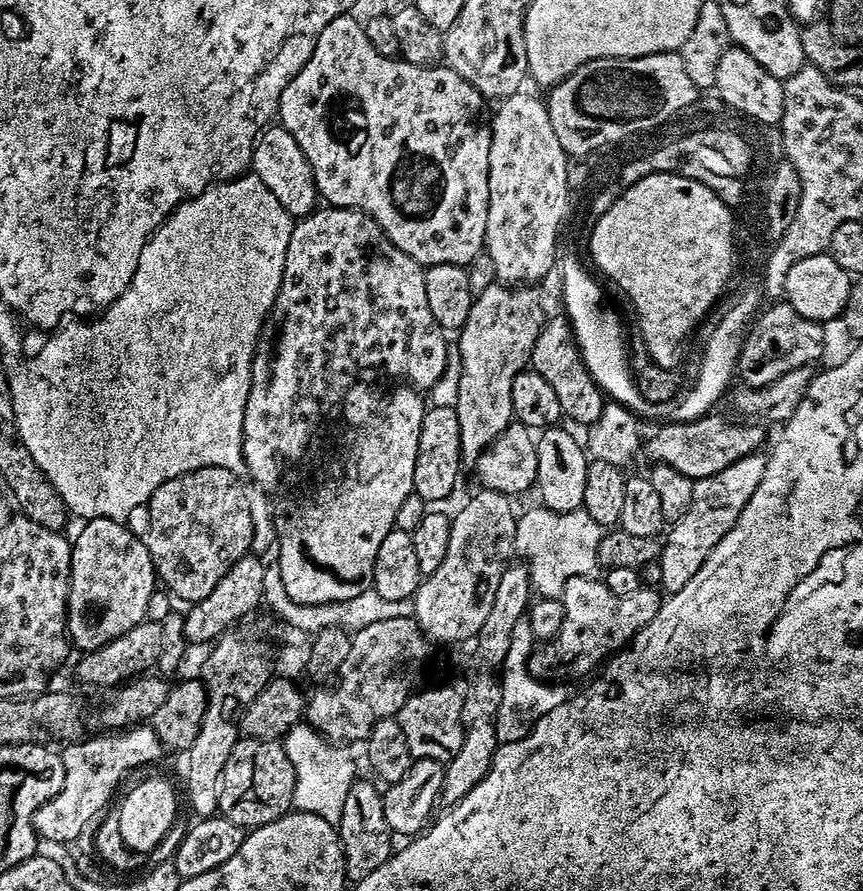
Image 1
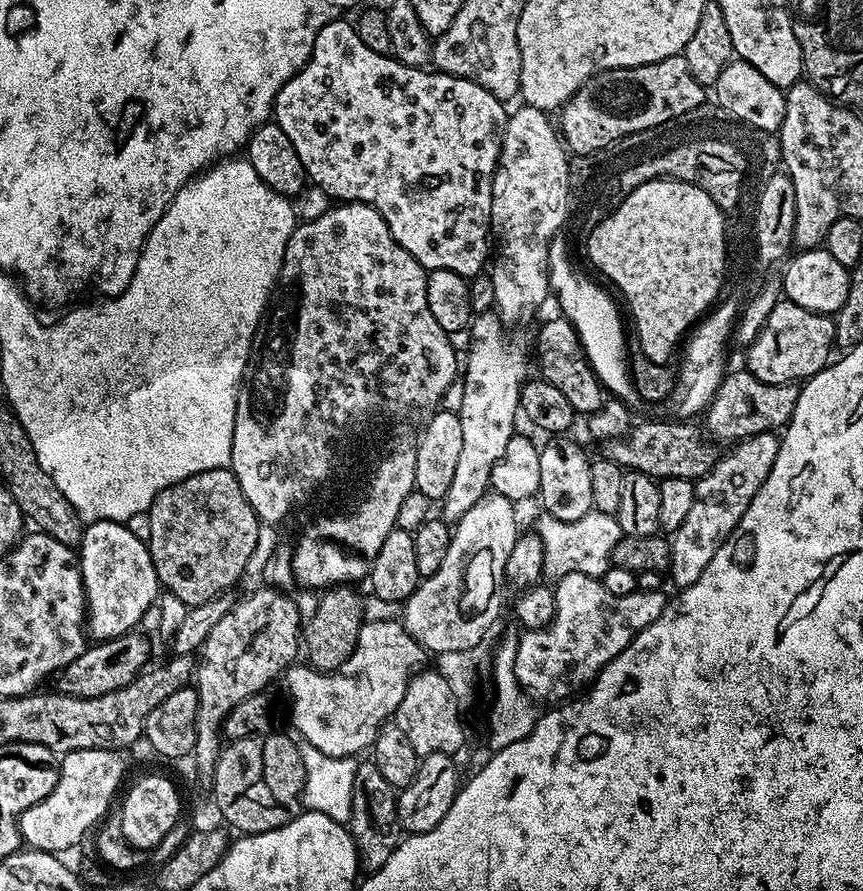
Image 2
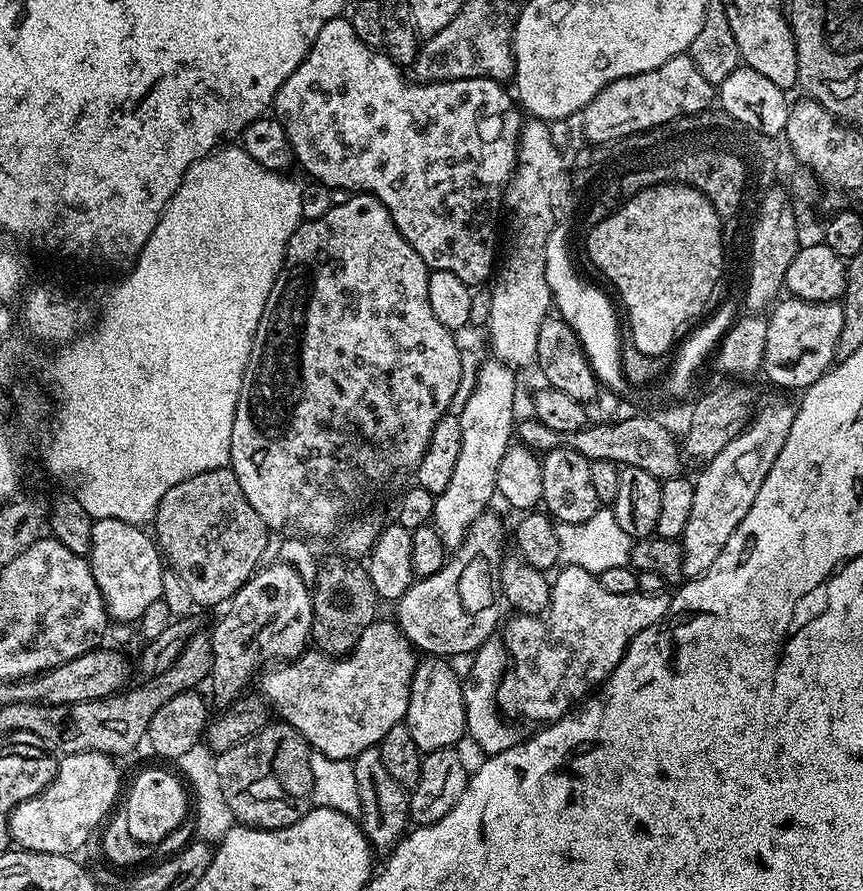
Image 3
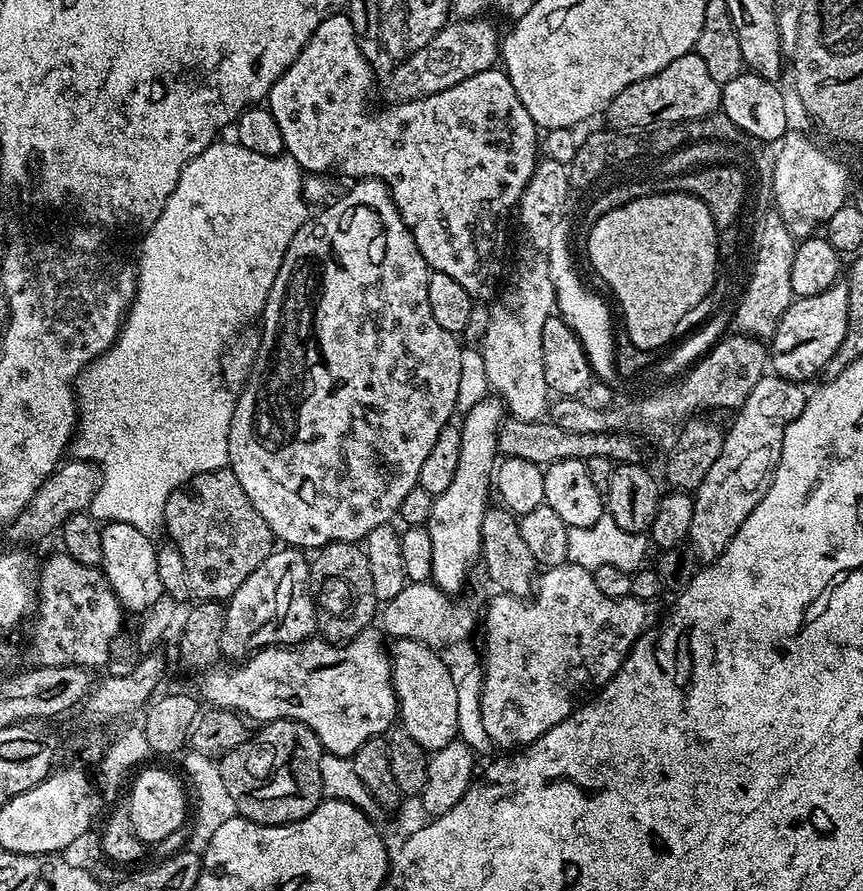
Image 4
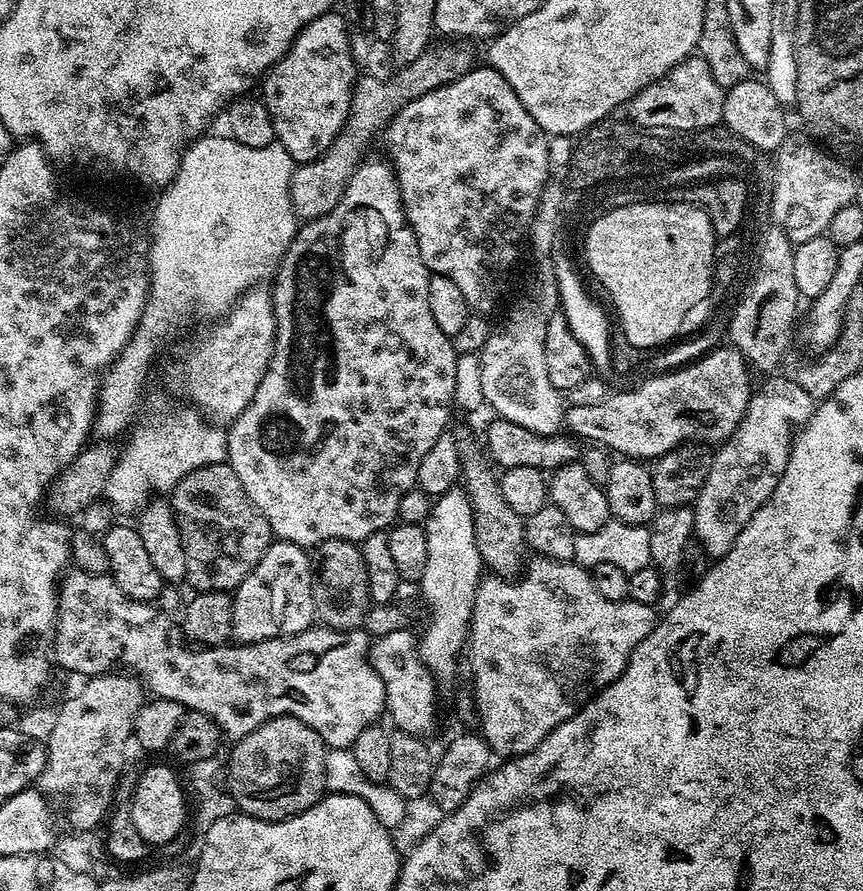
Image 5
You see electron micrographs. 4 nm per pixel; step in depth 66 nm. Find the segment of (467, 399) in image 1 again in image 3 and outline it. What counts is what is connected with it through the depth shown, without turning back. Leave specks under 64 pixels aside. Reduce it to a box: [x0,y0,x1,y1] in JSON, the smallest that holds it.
[432,358,517,550]

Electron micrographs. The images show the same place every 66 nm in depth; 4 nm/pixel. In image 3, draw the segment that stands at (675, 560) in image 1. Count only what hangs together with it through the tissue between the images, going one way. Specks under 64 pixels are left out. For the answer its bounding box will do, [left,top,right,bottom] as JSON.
[680,400,796,578]

